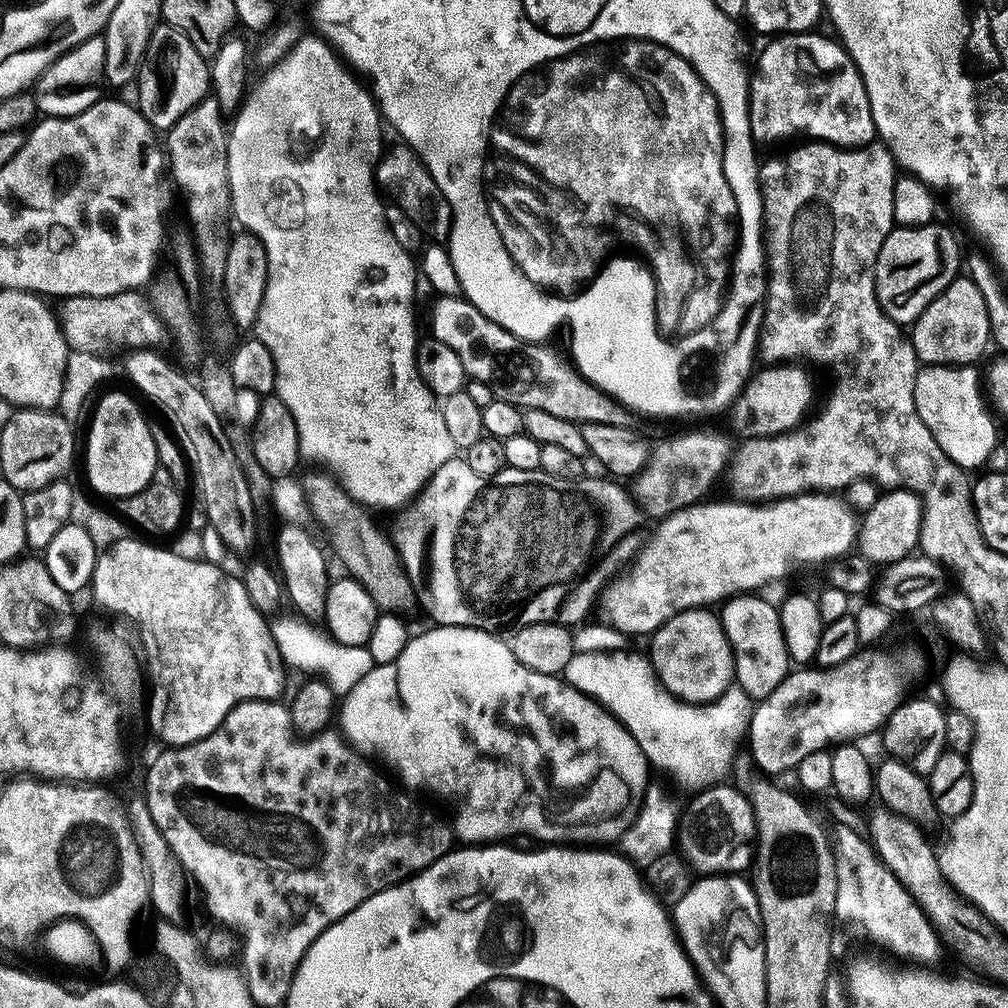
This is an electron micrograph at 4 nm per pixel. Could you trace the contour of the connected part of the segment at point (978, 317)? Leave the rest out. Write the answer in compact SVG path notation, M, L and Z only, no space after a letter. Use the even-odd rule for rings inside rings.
M967 274L957 275L956 279L922 310L910 328L910 339L916 351L917 361L921 365L947 364L949 366L972 366L976 359L987 350L992 340L990 314L982 290Z

